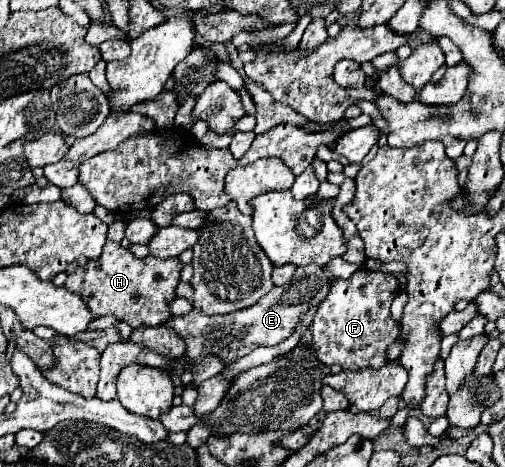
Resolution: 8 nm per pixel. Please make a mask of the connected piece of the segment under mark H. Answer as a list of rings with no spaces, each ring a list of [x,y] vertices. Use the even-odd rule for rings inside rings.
[[[106,242],[102,256],[98,260],[90,260],[86,266],[78,266],[72,274],[68,274],[64,288],[80,294],[94,318],[114,316],[130,324],[132,328],[158,326],[172,316],[170,304],[176,298],[180,270],[182,262],[178,258],[166,260],[158,260],[154,256],[136,258],[130,250],[122,248],[120,244]]]

